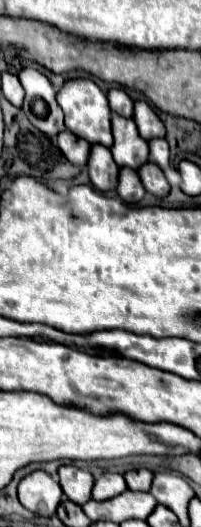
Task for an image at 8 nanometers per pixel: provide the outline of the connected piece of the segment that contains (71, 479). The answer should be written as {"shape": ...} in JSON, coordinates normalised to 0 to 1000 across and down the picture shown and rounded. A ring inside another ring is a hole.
{"shape":[[[313,882],[294,886],[294,920],[343,951],[413,958],[433,947],[453,947],[463,901],[373,882]]]}

